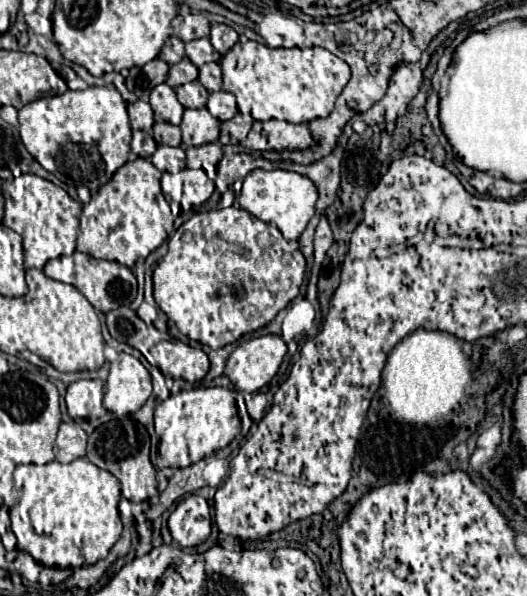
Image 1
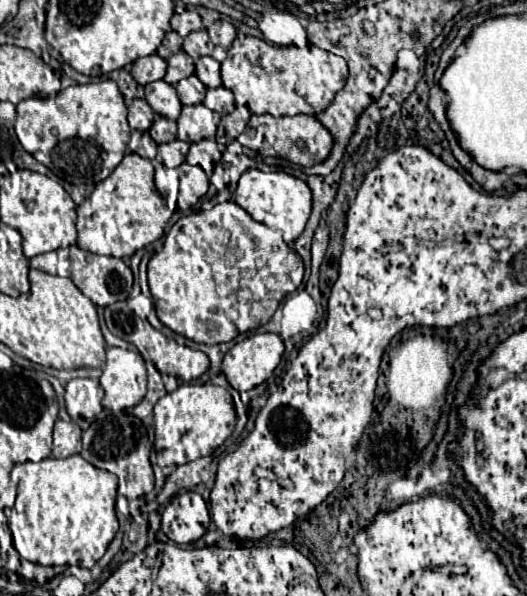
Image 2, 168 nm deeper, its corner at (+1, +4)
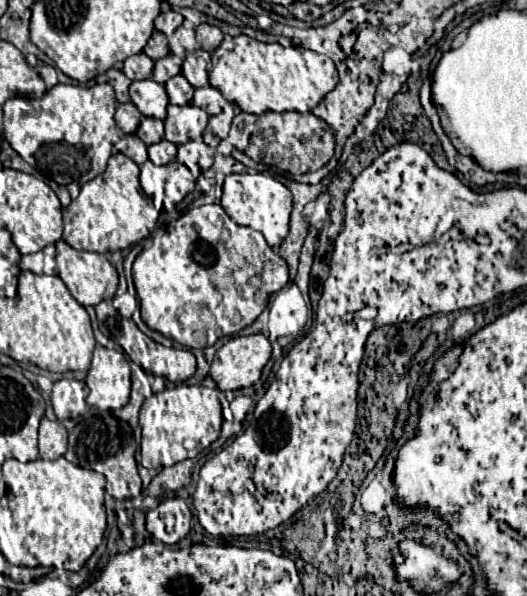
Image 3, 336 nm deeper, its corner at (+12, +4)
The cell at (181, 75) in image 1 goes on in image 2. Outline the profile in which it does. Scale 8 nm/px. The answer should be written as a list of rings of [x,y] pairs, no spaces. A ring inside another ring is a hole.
[[[179,50],[177,54],[173,54],[169,60],[167,60],[169,68],[167,68],[167,74],[165,74],[165,82],[169,84],[177,84],[179,80],[191,76],[195,72],[195,62],[189,54],[185,54],[183,50]]]

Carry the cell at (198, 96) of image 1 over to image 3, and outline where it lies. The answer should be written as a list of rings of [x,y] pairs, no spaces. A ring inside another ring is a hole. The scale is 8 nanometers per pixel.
[[[178,74],[174,78],[170,78],[166,82],[166,92],[168,92],[168,98],[170,98],[170,104],[176,104],[176,106],[186,106],[192,102],[192,94],[194,94],[194,88],[188,84],[188,80]]]

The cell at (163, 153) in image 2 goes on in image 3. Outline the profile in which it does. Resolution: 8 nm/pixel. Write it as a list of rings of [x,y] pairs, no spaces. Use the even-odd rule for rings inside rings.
[[[160,140],[152,146],[148,146],[148,154],[156,166],[164,166],[176,158],[176,144],[172,144],[168,140]]]

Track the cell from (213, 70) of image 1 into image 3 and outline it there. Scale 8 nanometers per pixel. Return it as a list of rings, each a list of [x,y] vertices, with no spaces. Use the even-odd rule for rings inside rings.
[[[200,48],[200,50],[196,50],[184,58],[182,76],[194,88],[202,88],[208,84],[208,68],[210,68],[210,54]]]

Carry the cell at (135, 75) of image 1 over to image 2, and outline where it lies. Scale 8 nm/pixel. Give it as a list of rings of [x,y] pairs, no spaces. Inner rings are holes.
[[[151,54],[151,56],[139,58],[133,62],[131,76],[137,84],[145,86],[149,82],[161,80],[165,76],[165,70],[167,70],[167,62],[163,58],[159,58],[159,54]]]

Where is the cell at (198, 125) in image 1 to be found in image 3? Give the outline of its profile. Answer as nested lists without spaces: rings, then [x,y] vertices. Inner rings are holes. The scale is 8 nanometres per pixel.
[[[192,104],[168,106],[168,116],[164,120],[164,138],[172,144],[184,144],[188,140],[202,140],[204,128],[208,124],[208,114]]]

